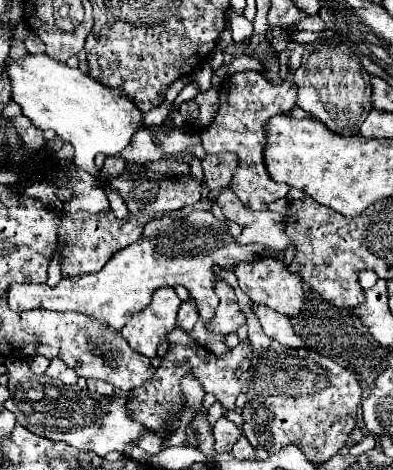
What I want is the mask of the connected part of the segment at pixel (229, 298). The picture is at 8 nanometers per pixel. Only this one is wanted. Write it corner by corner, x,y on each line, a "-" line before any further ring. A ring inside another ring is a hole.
218,279
214,285
214,291
216,291
216,297
220,299
220,305
216,309
216,317
214,317
212,325
208,325
208,331
228,335
228,333
236,331
246,319
240,313
240,307
234,297
234,289
226,281

